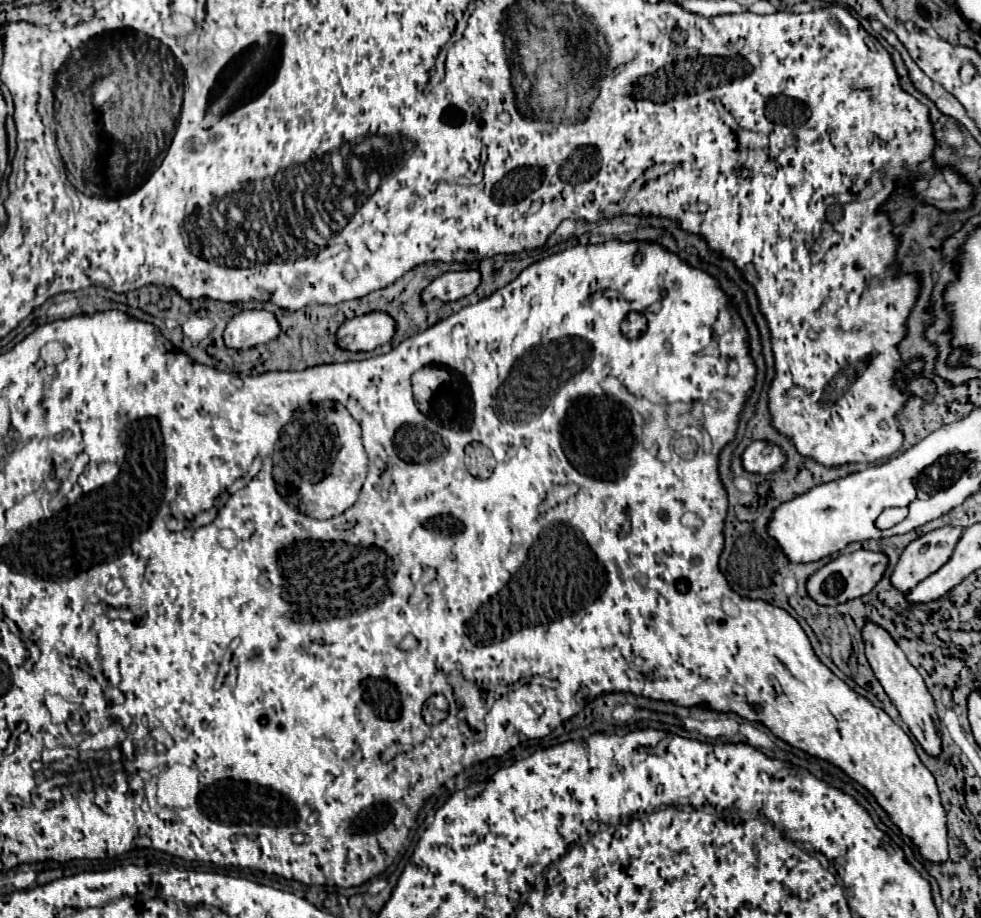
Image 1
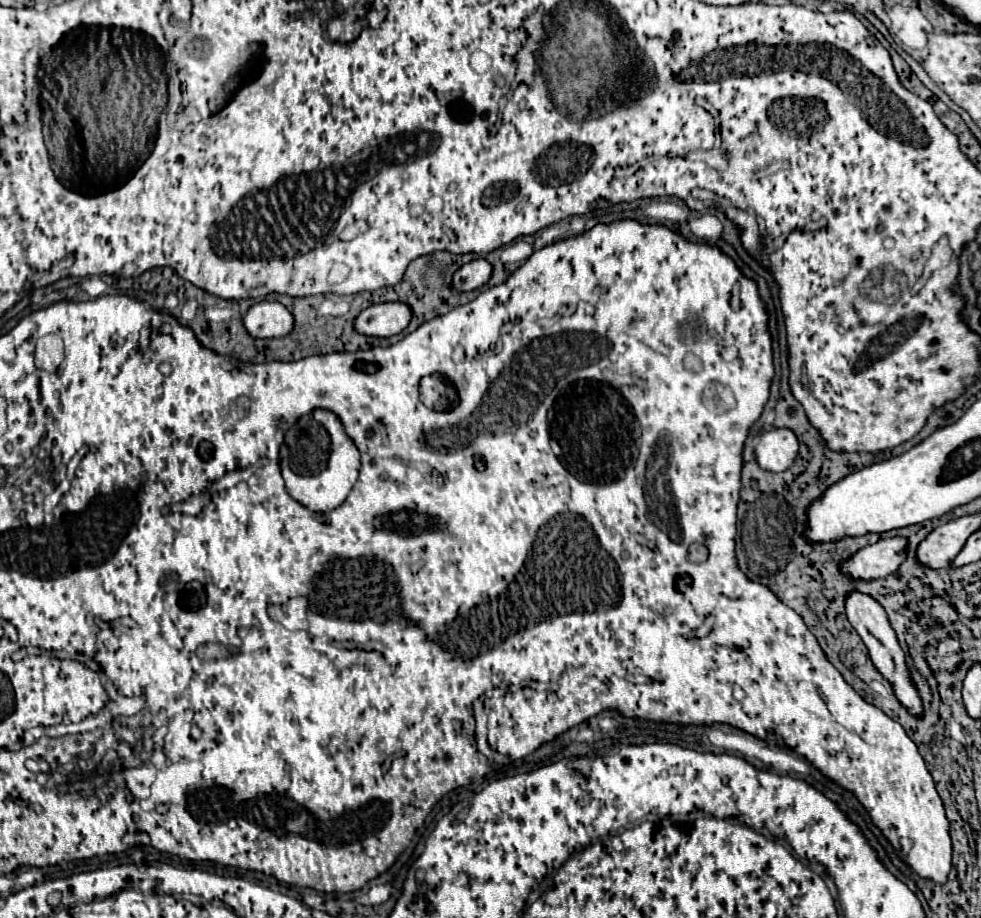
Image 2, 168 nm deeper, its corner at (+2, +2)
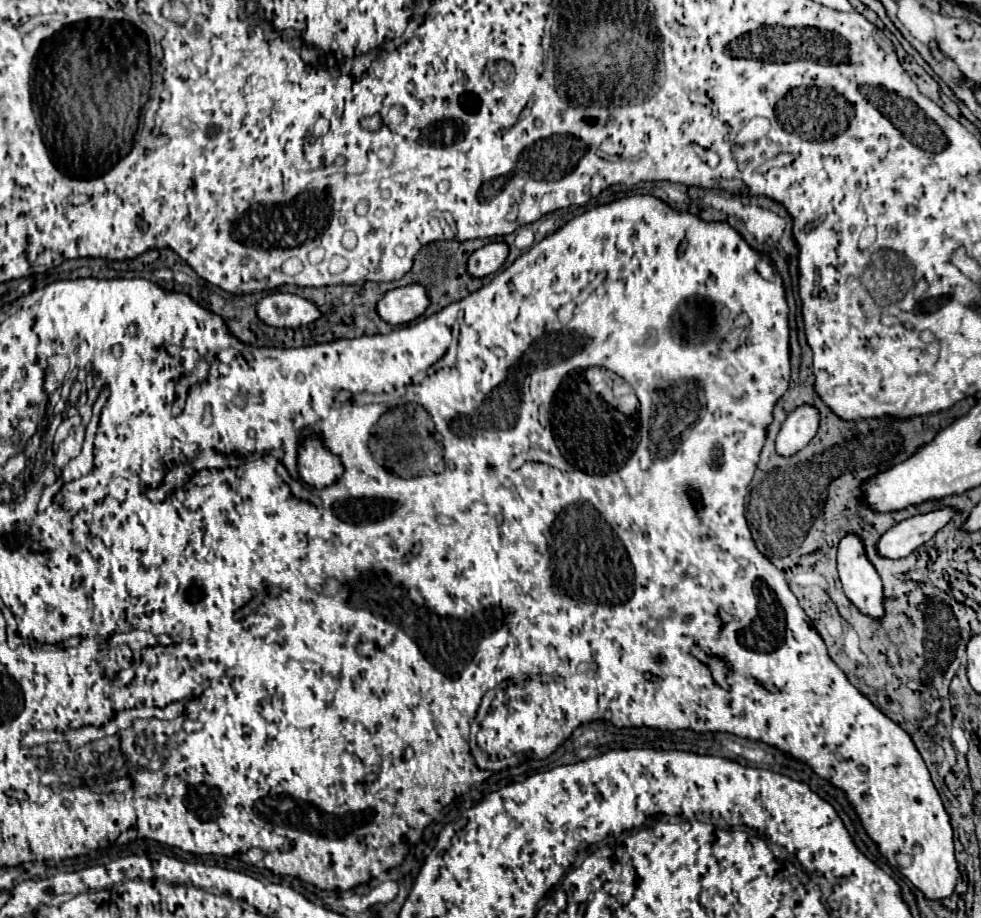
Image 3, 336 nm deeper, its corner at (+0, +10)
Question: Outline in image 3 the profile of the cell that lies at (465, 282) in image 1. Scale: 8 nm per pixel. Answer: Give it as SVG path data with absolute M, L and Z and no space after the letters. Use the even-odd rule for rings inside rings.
M494 242L494 244L486 244L480 250L472 252L472 256L468 258L468 274L474 278L484 278L492 272L496 272L504 260L508 256L508 246L502 242Z

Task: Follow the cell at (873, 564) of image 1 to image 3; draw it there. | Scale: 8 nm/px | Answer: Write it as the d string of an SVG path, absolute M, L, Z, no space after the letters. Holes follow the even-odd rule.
M952 508L934 510L928 514L918 514L914 518L902 520L884 532L876 544L876 552L882 558L898 560L912 554L918 546L928 542L948 520L952 520L956 512Z

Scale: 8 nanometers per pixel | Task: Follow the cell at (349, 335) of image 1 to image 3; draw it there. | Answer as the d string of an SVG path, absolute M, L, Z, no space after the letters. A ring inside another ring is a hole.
M410 284L410 286L394 288L386 292L378 300L376 312L384 322L392 326L400 326L400 324L408 324L416 320L418 316L422 316L428 304L430 300L428 300L426 288L420 284Z

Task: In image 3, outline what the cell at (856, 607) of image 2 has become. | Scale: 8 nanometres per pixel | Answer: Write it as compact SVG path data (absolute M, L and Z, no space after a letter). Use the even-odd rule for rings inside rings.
M846 536L838 548L838 574L846 598L872 620L884 618L882 582L868 562L858 536Z

